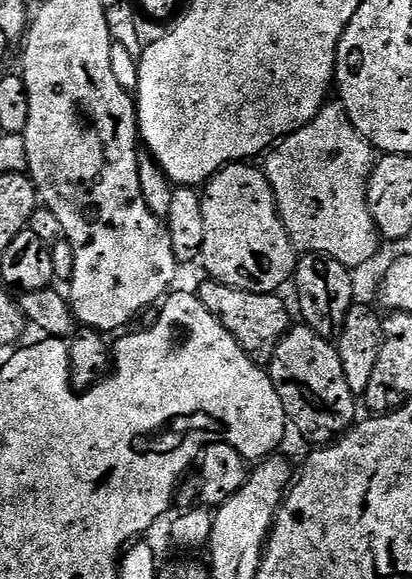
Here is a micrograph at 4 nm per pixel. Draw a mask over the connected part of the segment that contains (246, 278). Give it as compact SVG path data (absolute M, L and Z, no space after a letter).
M250 161L230 163L205 184L202 204L206 236L201 258L206 259L213 282L241 291L273 295L281 292L289 279L291 282L295 278L300 255L282 223L265 170L254 165Z

